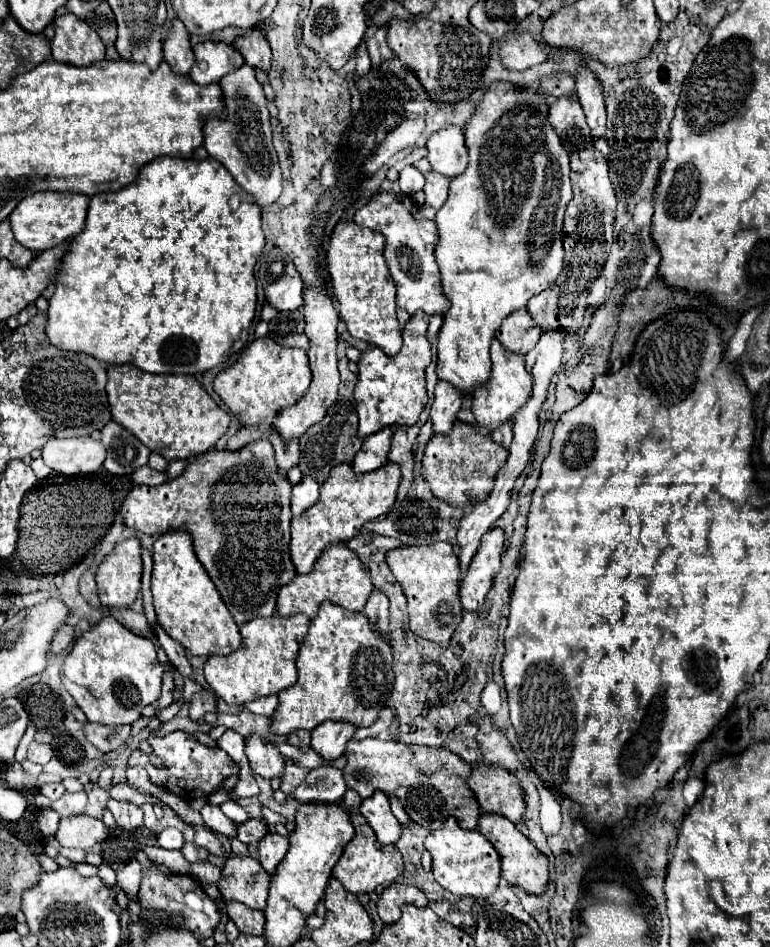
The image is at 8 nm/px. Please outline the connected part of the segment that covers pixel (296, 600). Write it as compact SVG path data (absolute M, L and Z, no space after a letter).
M331 543L323 549L319 559L315 561L311 573L295 575L287 585L283 585L279 589L277 613L285 615L285 617L295 615L295 613L303 613L313 619L317 615L319 605L325 599L329 599L335 605L341 605L349 611L363 611L371 589L373 589L373 583L369 577L369 569L367 569L367 565L361 563L357 553L351 551L347 547L347 543Z

